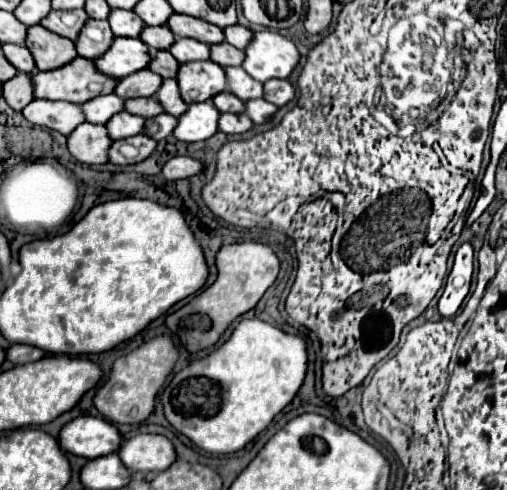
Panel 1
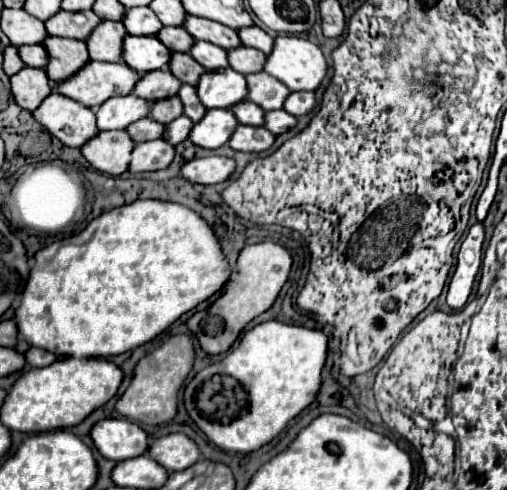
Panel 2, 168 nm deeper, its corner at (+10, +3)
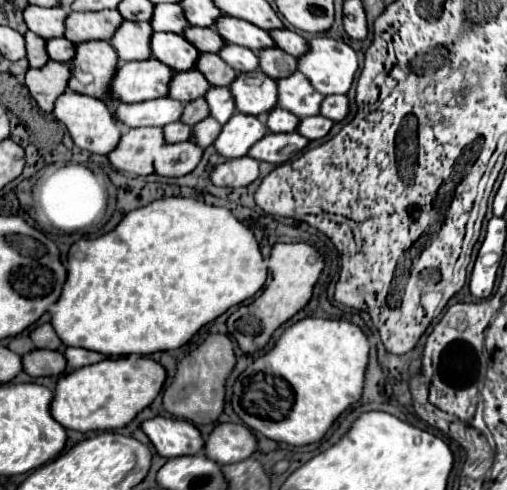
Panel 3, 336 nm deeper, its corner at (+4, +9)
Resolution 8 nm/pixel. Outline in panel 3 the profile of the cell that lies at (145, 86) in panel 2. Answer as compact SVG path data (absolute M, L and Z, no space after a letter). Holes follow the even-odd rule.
M194 68L188 72L176 72L170 82L170 98L176 98L180 102L192 102L196 98L202 98L210 90L210 82Z

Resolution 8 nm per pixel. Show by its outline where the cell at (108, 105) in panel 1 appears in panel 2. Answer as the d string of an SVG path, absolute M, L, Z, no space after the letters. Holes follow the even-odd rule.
M134 94L116 96L100 104L94 112L100 130L122 130L130 122L148 116L148 102Z

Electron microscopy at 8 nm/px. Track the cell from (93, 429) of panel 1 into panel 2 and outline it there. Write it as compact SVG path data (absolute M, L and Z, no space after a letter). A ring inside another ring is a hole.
M104 418L90 428L94 450L108 460L126 460L142 456L148 446L148 434L138 424L128 420Z

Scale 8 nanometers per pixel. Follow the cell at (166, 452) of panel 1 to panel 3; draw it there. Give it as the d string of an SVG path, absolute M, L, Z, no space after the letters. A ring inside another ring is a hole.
M218 424L208 436L204 454L218 464L234 464L258 452L260 438L244 424Z

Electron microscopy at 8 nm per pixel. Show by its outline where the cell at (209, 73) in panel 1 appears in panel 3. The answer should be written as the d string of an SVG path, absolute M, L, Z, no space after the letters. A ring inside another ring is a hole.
M264 72L240 74L230 86L236 108L244 114L260 116L278 106L278 84Z

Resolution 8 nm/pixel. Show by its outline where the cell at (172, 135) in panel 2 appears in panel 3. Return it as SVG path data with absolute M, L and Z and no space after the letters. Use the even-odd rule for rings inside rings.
M208 118L208 120L202 120L200 126L194 126L194 142L198 142L198 146L202 148L208 148L214 144L214 140L218 138L222 130L222 124L218 124L214 118Z

